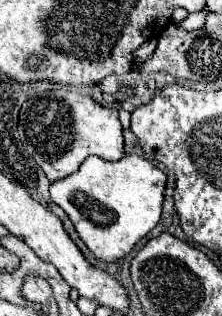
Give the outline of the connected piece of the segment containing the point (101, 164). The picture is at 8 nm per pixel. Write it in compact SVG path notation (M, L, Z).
M126 155L120 161L88 157L80 169L50 185L50 195L70 217L74 229L86 247L104 261L114 261L132 251L160 221L164 203L166 175L138 155Z

